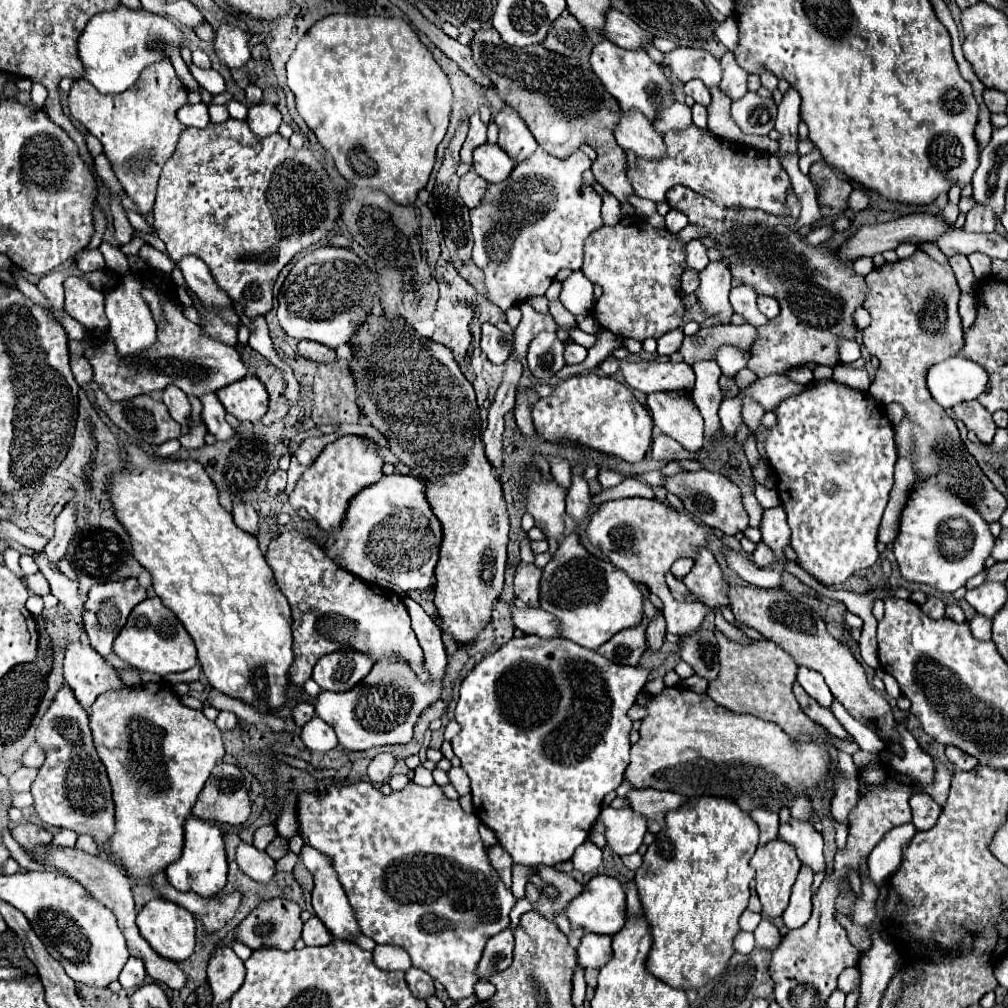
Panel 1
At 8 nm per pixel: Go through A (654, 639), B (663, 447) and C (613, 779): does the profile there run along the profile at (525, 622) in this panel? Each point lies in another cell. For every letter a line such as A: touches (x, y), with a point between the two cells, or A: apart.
A: apart
B: apart
C: touches (543, 637)

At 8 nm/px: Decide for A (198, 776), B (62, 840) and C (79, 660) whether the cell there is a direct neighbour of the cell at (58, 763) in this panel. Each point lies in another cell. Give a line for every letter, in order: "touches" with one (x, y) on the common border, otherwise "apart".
A: touches (108, 780)
B: touches (70, 830)
C: touches (76, 697)

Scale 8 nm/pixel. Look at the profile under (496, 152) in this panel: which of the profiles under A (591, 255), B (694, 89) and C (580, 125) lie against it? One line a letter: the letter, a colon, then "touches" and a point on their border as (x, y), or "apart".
A: apart
B: apart
C: apart

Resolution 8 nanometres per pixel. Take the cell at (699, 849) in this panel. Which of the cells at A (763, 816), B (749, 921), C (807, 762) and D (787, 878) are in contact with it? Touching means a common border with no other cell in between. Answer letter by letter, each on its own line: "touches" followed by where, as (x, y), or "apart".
A: touches (757, 827)
B: touches (739, 918)
C: touches (722, 797)
D: touches (752, 866)

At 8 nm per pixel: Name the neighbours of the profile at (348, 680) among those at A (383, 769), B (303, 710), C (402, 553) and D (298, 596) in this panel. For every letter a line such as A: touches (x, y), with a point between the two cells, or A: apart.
A: apart
B: apart
C: apart
D: touches (342, 649)

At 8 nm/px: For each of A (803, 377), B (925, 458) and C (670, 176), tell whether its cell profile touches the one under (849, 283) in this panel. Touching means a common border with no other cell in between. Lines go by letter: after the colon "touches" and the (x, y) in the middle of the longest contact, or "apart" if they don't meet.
A: touches (798, 366)
B: touches (866, 290)
C: touches (732, 207)

